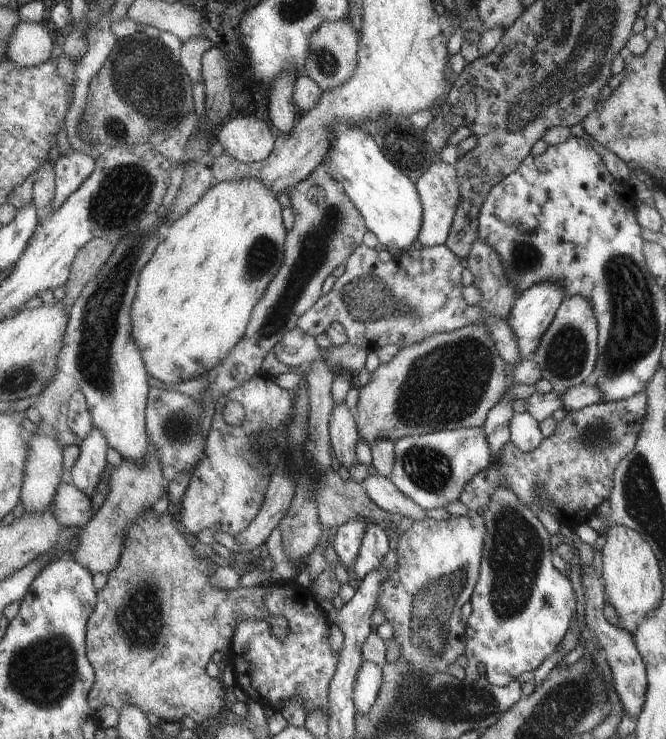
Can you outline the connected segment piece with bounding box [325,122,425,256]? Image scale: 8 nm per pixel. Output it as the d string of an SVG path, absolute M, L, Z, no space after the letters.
M347 122L337 126L337 138L333 140L325 162L329 166L329 174L345 188L345 196L349 196L349 202L357 208L357 212L361 212L365 226L379 244L395 256L417 246L421 226L425 224L425 210L417 184L381 154L375 138L371 138L365 128L347 126Z

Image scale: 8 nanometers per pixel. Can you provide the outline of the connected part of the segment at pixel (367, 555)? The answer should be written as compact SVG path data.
M371 524L369 532L361 540L361 550L355 562L345 568L351 570L359 580L363 580L367 572L381 566L381 560L387 556L387 552L389 552L389 532L385 530L383 524Z

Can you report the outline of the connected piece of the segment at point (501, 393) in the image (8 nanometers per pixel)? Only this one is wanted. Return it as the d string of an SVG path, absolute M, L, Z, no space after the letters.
M477 230L475 240L471 242L467 252L467 270L473 276L471 286L475 286L479 292L479 300L475 302L475 306L477 310L481 310L481 318L477 318L477 322L471 322L469 326L461 326L451 332L429 334L429 338L413 342L413 346L397 350L397 354L387 364L379 364L371 372L369 382L359 388L359 402L355 408L355 424L359 428L359 438L363 438L365 444L377 442L377 438L389 438L395 442L397 438L405 438L405 434L481 428L485 426L485 418L489 418L489 410L493 410L493 406L497 406L505 398L505 392L509 390L509 366L497 354L497 344L493 340L493 332L489 330L489 322L493 322L493 318L511 318L513 306L521 298L521 292L517 290L517 286L513 286L513 280L505 276L505 260L501 258L501 254L497 254L497 248L485 238L479 238Z

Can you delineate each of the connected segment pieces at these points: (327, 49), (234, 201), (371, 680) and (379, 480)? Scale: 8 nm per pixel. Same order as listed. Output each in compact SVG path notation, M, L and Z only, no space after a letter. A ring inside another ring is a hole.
M325 20L313 34L307 54L307 76L311 76L325 92L347 82L357 68L357 36L349 20Z
M233 180L209 188L209 194L189 208L185 216L171 224L167 240L153 254L153 262L141 274L141 290L133 304L133 320L137 324L137 342L145 352L149 376L165 384L183 384L201 378L209 368L217 366L249 330L257 302L265 298L269 284L283 266L289 228L285 224L285 208L277 200L277 190L263 180Z
M361 662L357 666L351 686L351 702L357 714L373 710L373 702L377 702L377 690L381 690L381 682L381 666L371 662Z
M375 474L375 476L365 476L361 482L361 488L365 488L365 496L377 504L379 510L391 516L407 516L411 520L425 520L425 514L419 506L415 506L407 496L403 496L391 482L389 478Z

